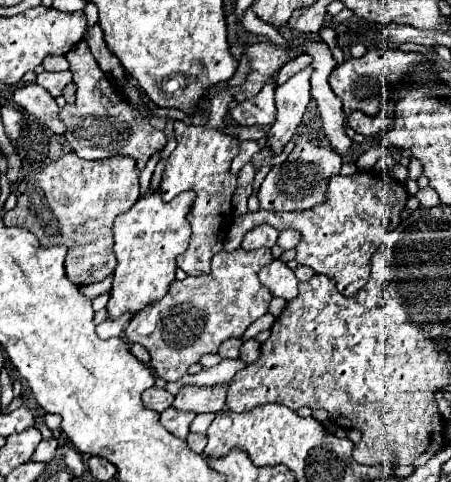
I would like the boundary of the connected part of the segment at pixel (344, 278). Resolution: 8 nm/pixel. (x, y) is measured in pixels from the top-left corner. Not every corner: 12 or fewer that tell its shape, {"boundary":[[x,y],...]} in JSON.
{"boundary":[[385,172],[333,176],[325,204],[237,216],[223,250],[255,226],[303,234],[297,262],[345,296],[399,224],[409,194]]}

